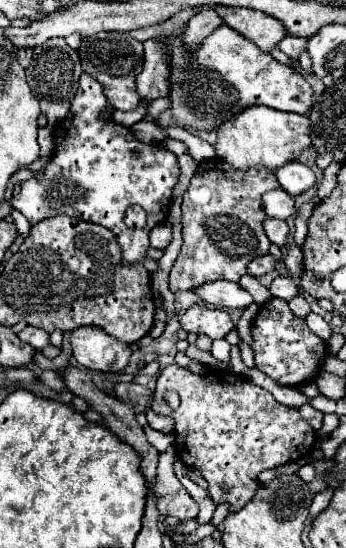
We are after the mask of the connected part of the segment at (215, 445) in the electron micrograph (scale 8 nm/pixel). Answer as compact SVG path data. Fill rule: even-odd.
M176 363L158 375L152 411L174 419L176 453L180 461L194 467L210 483L208 493L216 503L230 503L232 511L242 509L256 493L256 475L288 461L304 457L316 443L316 431L296 407L276 403L274 397L246 377L228 371L194 375ZM166 391L176 391L180 405L170 409Z

